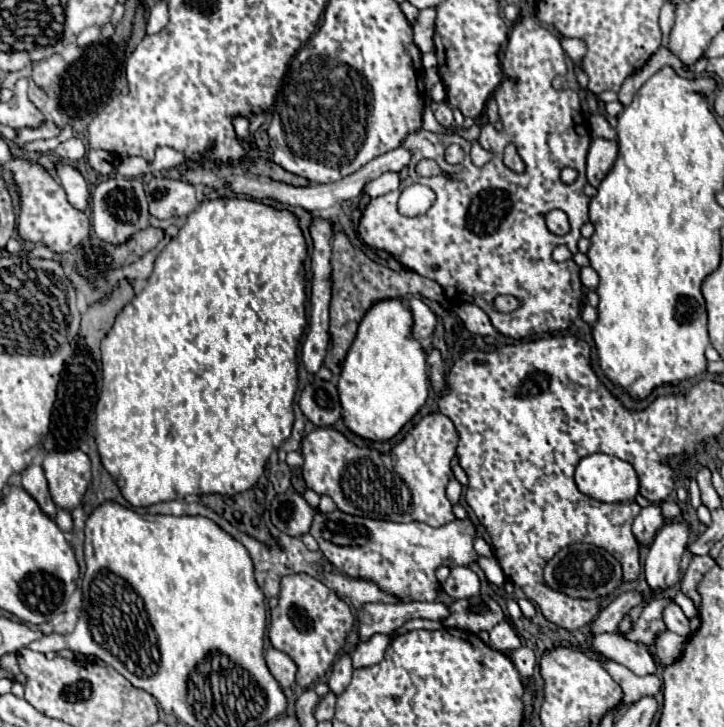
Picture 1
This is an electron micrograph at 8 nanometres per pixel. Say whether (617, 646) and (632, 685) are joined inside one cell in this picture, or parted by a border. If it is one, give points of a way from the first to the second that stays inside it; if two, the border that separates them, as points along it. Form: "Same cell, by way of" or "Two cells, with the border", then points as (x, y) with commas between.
Two cells, with the border (605, 659), (622, 664), (637, 676), (654, 674)

